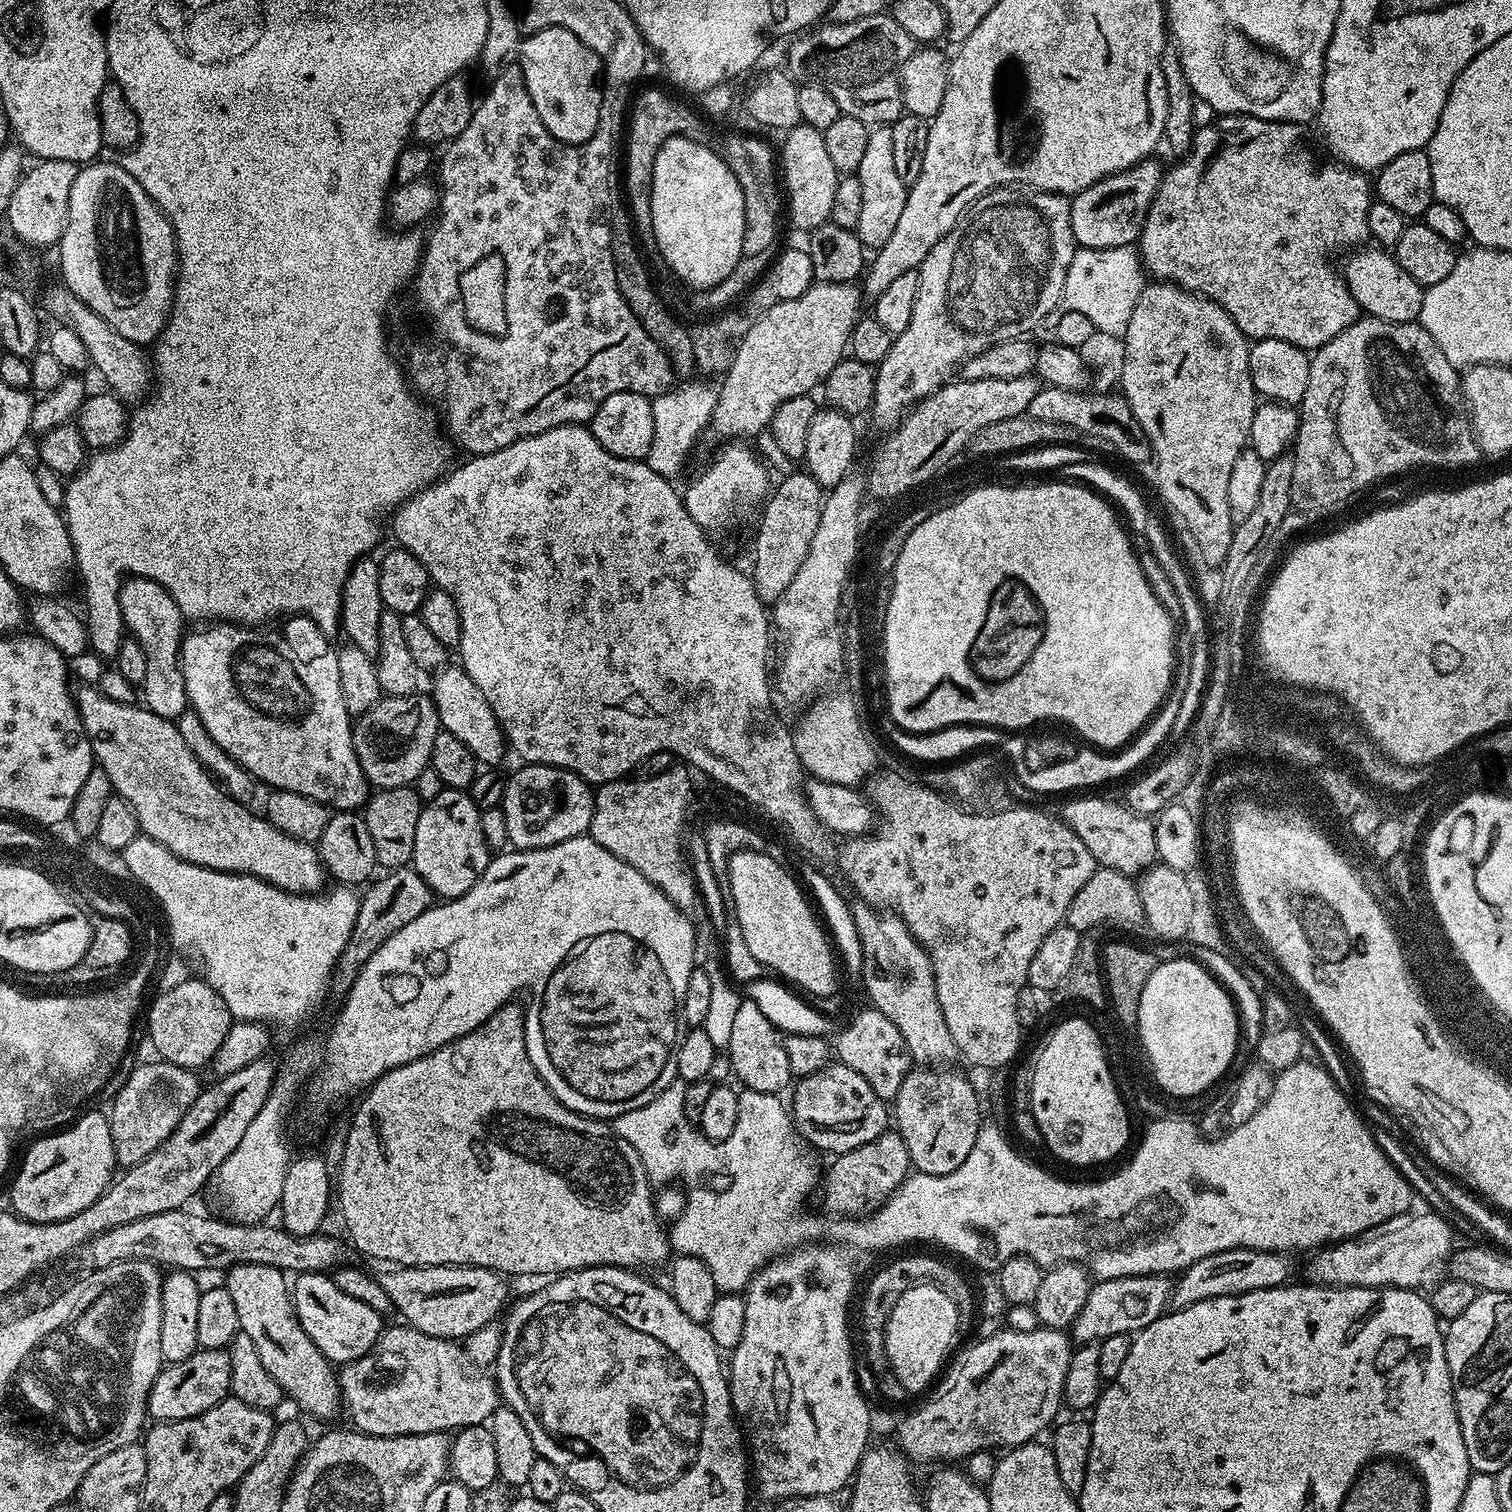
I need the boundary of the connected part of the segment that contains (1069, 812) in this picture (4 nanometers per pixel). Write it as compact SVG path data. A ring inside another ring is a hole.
M1098 796L1080 798L1065 806L1062 818L1094 854L1099 865L1136 876L1151 867L1157 857L1154 822L1120 804Z

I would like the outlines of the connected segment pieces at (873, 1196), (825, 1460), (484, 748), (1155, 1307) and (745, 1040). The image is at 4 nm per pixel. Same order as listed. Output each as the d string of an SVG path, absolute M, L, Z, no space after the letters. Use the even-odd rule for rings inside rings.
M886 1130L873 1142L837 1155L822 1180L824 1204L840 1218L871 1215L886 1201L911 1171L905 1140L895 1130Z
M808 1248L793 1251L791 1254L785 1255L783 1258L777 1258L764 1265L752 1277L752 1283L746 1289L746 1326L742 1334L742 1342L738 1342L736 1348L731 1349L732 1368L730 1364L730 1375L728 1376L728 1391L732 1393L732 1410L736 1413L739 1423L742 1425L743 1431L746 1433L746 1444L750 1449L750 1472L754 1477L754 1484L760 1487L760 1492L768 1500L780 1500L779 1502L787 1502L793 1498L802 1496L831 1496L839 1493L839 1488L849 1483L856 1475L856 1468L860 1465L860 1460L864 1457L866 1449L869 1447L868 1431L872 1428L872 1416L868 1413L868 1404L864 1401L864 1396L860 1393L860 1384L856 1381L856 1368L852 1365L852 1336L848 1333L848 1303L852 1300L852 1291L856 1288L856 1272L852 1269L852 1264L847 1258L836 1248Z
M445 666L431 677L433 680L430 699L436 706L441 729L454 734L454 738L462 738L462 742L466 742L466 746L476 755L476 759L481 765L499 765L496 763L503 758L504 748L506 752L506 737L503 727L497 720L494 710L490 710L490 702L486 702L482 690L478 690L478 686L474 686L474 682L465 674L463 667L452 667Z
M1167 1275L1123 1276L1093 1283L1086 1302L1070 1325L1070 1336L1077 1345L1105 1340L1114 1334L1141 1332L1163 1316L1172 1299L1173 1281Z
M741 999L731 1028L731 1035L726 1049L728 1060L732 1063L732 1072L744 1083L750 1092L783 1093L783 1088L793 1083L790 1062L786 1059L786 1046L781 1031L771 1024L770 1019L758 1010L756 1002Z

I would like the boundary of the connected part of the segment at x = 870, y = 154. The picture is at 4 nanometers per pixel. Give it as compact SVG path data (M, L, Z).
M876 126L869 131L866 151L862 153L862 166L858 166L855 175L858 182L862 182L862 211L854 231L865 249L875 250L886 246L890 234L894 234L908 197L909 185L898 178L898 169L894 167L894 138L891 127Z

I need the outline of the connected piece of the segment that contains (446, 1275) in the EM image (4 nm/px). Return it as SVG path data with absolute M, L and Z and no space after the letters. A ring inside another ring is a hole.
M372 1260L370 1271L382 1290L386 1290L393 1309L397 1313L400 1311L411 1327L434 1338L463 1341L471 1332L493 1323L509 1303L505 1277L490 1268L474 1268L463 1264L419 1268L413 1264L397 1266L391 1260Z

